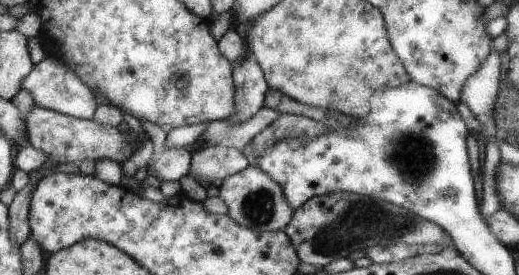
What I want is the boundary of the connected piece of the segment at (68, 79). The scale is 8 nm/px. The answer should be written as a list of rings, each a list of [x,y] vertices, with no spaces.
[[[47,57],[34,64],[30,73],[22,78],[22,90],[26,90],[32,96],[34,105],[46,108],[50,112],[91,120],[94,110],[97,110],[90,86],[86,86],[78,76],[74,75],[74,70],[70,70],[64,60],[59,60],[57,57]]]

